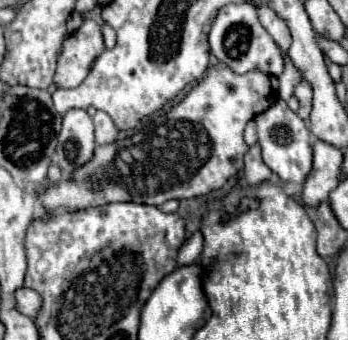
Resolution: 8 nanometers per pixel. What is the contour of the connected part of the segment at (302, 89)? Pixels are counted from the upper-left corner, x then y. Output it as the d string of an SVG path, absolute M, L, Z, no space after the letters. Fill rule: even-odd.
M302 81L302 83L296 87L294 95L300 99L300 109L298 109L298 115L306 121L306 117L310 115L310 85L308 85L306 81Z

